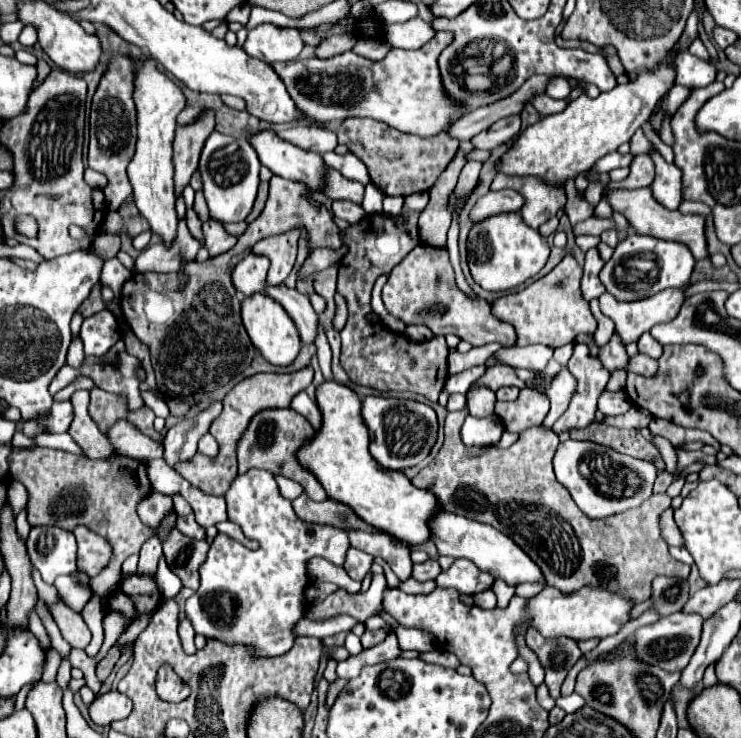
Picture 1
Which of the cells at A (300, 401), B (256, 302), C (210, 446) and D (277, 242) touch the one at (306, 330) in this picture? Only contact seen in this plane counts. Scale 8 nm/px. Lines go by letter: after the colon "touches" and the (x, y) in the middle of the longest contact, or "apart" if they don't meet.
A: apart
B: touches (286, 313)
C: apart
D: touches (273, 285)

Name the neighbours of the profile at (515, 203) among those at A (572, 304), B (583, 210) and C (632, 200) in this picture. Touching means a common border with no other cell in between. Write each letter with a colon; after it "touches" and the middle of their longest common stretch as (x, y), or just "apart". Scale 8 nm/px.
A: apart
B: apart
C: apart

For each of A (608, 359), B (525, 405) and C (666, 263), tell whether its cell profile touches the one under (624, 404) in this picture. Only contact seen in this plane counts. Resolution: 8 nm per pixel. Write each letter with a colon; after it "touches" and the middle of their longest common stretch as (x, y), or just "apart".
A: apart
B: apart
C: apart

